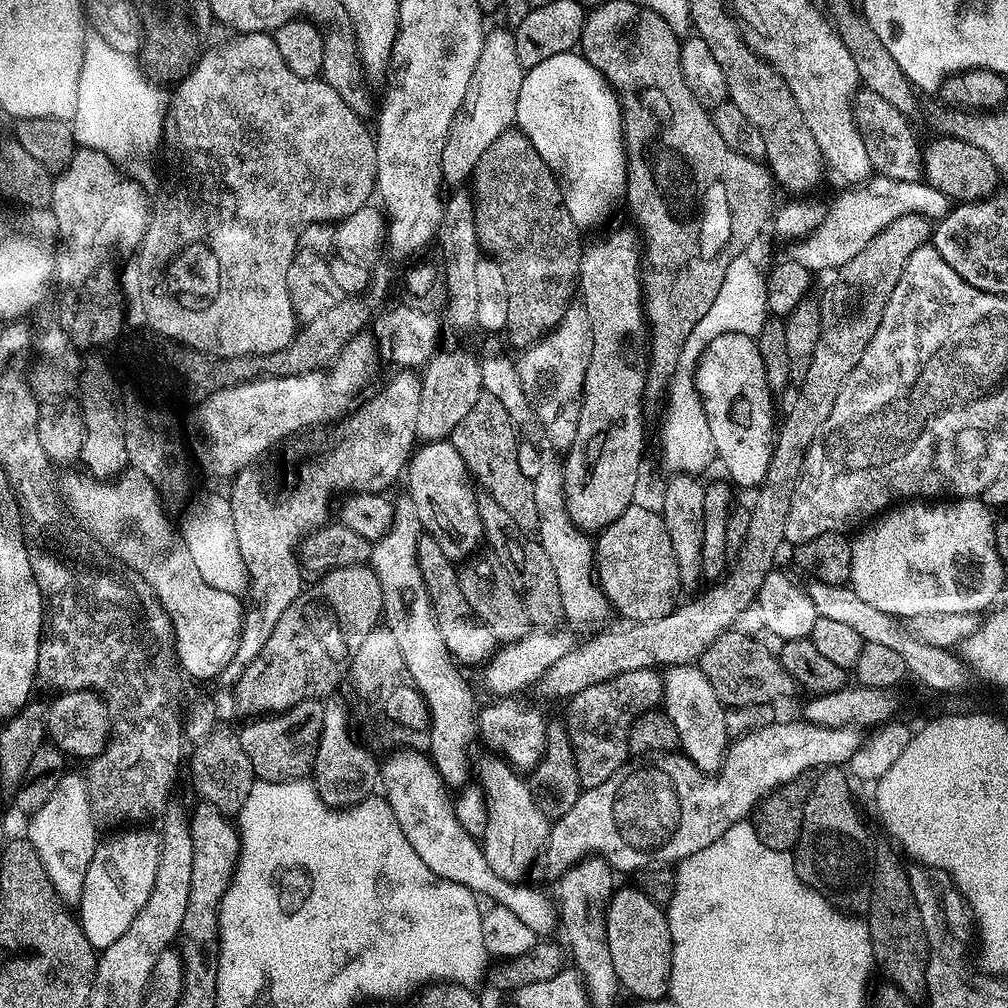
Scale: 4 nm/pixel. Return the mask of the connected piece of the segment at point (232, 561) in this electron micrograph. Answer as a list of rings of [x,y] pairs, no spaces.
[[[227,495],[208,496],[204,501],[194,501],[185,510],[184,521],[179,521],[178,527],[198,574],[202,574],[202,582],[206,582],[206,586],[214,586],[214,590],[226,590],[226,594],[240,596],[246,588],[246,573],[242,554],[236,545],[234,514]]]

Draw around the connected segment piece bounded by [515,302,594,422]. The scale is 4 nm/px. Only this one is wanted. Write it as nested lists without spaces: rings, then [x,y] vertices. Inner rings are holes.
[[[573,303],[560,319],[559,324],[544,336],[533,348],[523,349],[522,358],[515,361],[521,375],[522,388],[541,417],[550,422],[559,412],[573,407],[584,394],[586,370],[590,366],[590,354],[594,346],[592,323],[583,303]]]

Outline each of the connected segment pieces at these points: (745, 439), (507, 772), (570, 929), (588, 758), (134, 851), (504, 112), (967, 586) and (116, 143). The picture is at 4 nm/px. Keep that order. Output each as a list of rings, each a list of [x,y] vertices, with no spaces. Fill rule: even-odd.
[[[722,334],[714,338],[714,342],[708,344],[707,351],[697,365],[696,384],[704,403],[706,418],[710,422],[710,434],[714,438],[719,463],[724,463],[724,468],[728,471],[727,479],[737,489],[759,488],[766,478],[766,466],[770,466],[770,454],[778,420],[777,417],[772,417],[773,389],[768,383],[768,372],[764,369],[762,354],[758,354],[755,339],[746,334]]]
[[[491,758],[484,760],[480,764],[479,787],[483,791],[484,804],[488,809],[488,821],[486,822],[485,834],[482,837],[482,847],[484,857],[494,870],[504,880],[515,881],[518,874],[524,873],[532,866],[540,849],[544,847],[544,841],[548,839],[550,821],[547,816],[538,810],[536,799],[532,797],[532,790],[527,779],[520,777],[521,773],[513,768],[507,760],[503,758]]]
[[[588,854],[575,864],[569,864],[567,871],[557,881],[557,892],[554,892],[560,935],[562,934],[569,948],[567,951],[571,961],[572,958],[574,960],[573,965],[583,977],[589,995],[595,1001],[610,1000],[620,990],[605,930],[605,914],[609,898],[616,889],[614,878],[616,878],[614,870],[605,860],[601,860],[595,854]]]
[[[656,668],[618,674],[613,680],[586,686],[586,690],[571,697],[567,703],[569,706],[566,727],[578,766],[581,789],[602,786],[606,778],[621,771],[629,763],[628,739],[632,723],[639,716],[659,709],[663,698],[664,682]]]
[[[120,830],[109,840],[101,839],[94,850],[94,858],[90,858],[90,870],[86,870],[86,882],[78,901],[78,919],[86,938],[97,950],[109,948],[122,938],[122,934],[126,934],[126,930],[130,930],[130,922],[138,918],[138,910],[146,906],[146,898],[150,898],[150,890],[154,890],[162,840],[157,833],[155,836],[152,832],[140,831],[144,830]]]
[[[489,31],[484,38],[478,66],[474,66],[474,74],[470,78],[466,98],[454,114],[446,138],[446,146],[442,146],[442,174],[445,185],[467,185],[464,183],[473,179],[482,154],[490,150],[490,145],[503,132],[509,131],[515,125],[518,94],[522,90],[525,71],[522,62],[518,62],[515,35],[511,31]]]
[[[983,499],[900,502],[887,509],[882,518],[869,523],[860,534],[852,540],[850,586],[858,598],[870,602],[877,610],[886,610],[891,616],[915,618],[932,614],[981,613],[992,606],[990,604],[1004,584],[1006,566],[994,550],[994,512]]]
[[[95,34],[85,35],[84,49],[82,50],[82,74],[78,74],[78,106],[76,114],[71,121],[72,137],[76,139],[77,145],[90,150],[98,150],[102,154],[106,154],[110,159],[115,160],[120,165],[123,171],[127,172],[133,180],[140,183],[140,187],[148,190],[151,189],[151,184],[156,180],[156,151],[161,151],[164,143],[164,120],[168,116],[168,102],[170,99],[169,93],[163,92],[161,85],[142,67],[141,61],[135,56],[127,56],[119,50],[114,50],[114,46],[110,46],[110,42],[106,42],[106,38]]]

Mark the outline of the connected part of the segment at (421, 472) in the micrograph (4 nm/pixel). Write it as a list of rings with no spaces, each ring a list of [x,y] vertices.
[[[447,439],[421,443],[409,459],[406,480],[407,476],[406,494],[418,510],[424,532],[432,536],[438,546],[442,546],[453,562],[459,561],[459,556],[467,557],[476,540],[484,540],[484,531],[482,518],[478,518],[478,492],[471,483],[467,484],[470,473],[462,462],[462,454],[458,454],[456,447]]]

